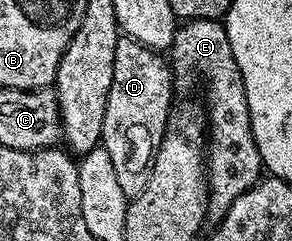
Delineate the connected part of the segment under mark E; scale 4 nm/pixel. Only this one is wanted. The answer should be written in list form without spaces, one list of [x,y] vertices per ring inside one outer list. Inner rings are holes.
[[[194,18],[183,21],[174,33],[174,42],[168,51],[172,78],[179,91],[186,90],[198,77],[206,85],[204,109],[208,115],[208,197],[206,217],[217,224],[232,208],[232,204],[248,188],[263,177],[262,157],[252,136],[252,120],[248,112],[248,100],[244,92],[244,80],[240,68],[236,68],[236,56],[232,56],[232,44],[228,44],[228,32],[221,21]]]

